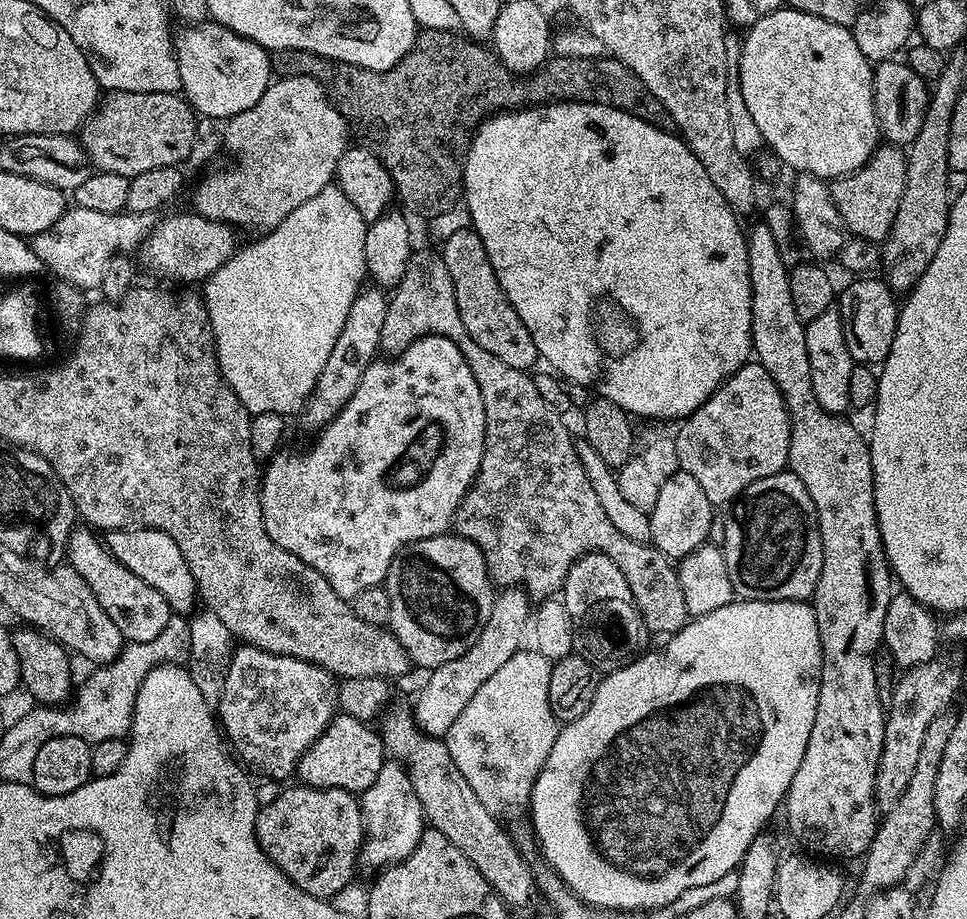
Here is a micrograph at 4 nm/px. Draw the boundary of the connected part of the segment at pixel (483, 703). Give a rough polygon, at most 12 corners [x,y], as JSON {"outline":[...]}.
{"outline":[[514,653],[448,728],[493,814],[527,801],[556,741],[553,661]]}

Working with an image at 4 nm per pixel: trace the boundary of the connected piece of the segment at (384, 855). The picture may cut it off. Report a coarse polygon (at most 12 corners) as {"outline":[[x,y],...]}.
{"outline":[[386,762],[359,801],[359,863],[401,864],[426,827],[404,765]]}

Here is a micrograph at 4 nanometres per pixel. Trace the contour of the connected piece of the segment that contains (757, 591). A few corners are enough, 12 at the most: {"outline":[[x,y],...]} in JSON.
{"outline":[[791,470],[740,493],[722,521],[742,600],[816,595],[822,538]]}

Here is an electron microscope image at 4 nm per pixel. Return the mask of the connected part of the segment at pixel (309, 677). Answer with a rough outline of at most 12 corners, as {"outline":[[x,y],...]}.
{"outline":[[252,644],[218,701],[231,751],[284,782],[332,721],[325,668]]}

